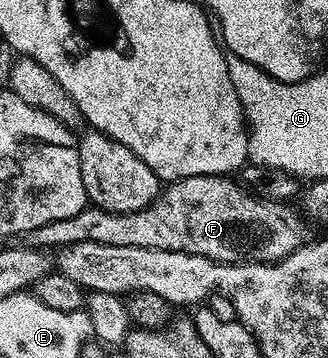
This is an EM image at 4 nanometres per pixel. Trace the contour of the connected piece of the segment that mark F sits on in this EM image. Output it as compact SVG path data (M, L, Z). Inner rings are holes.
M199 175L178 179L169 182L151 205L134 213L114 213L88 205L74 217L55 219L53 223L23 232L19 236L18 243L21 247L59 249L68 247L71 243L90 241L102 245L126 245L127 247L181 251L213 259L215 263L276 263L294 254L306 239L304 227L300 224L299 213L294 208L287 207L287 202L277 201L275 198L256 199L240 188L234 180L235 178L226 175Z

